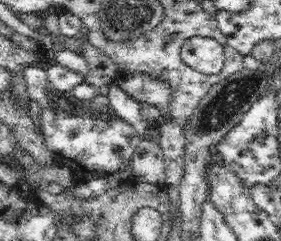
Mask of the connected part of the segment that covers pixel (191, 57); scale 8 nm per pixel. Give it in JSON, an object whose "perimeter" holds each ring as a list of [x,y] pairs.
{"perimeter":[[[191,37],[182,44],[180,57],[196,71],[220,71],[224,68],[223,45],[209,37]]]}

